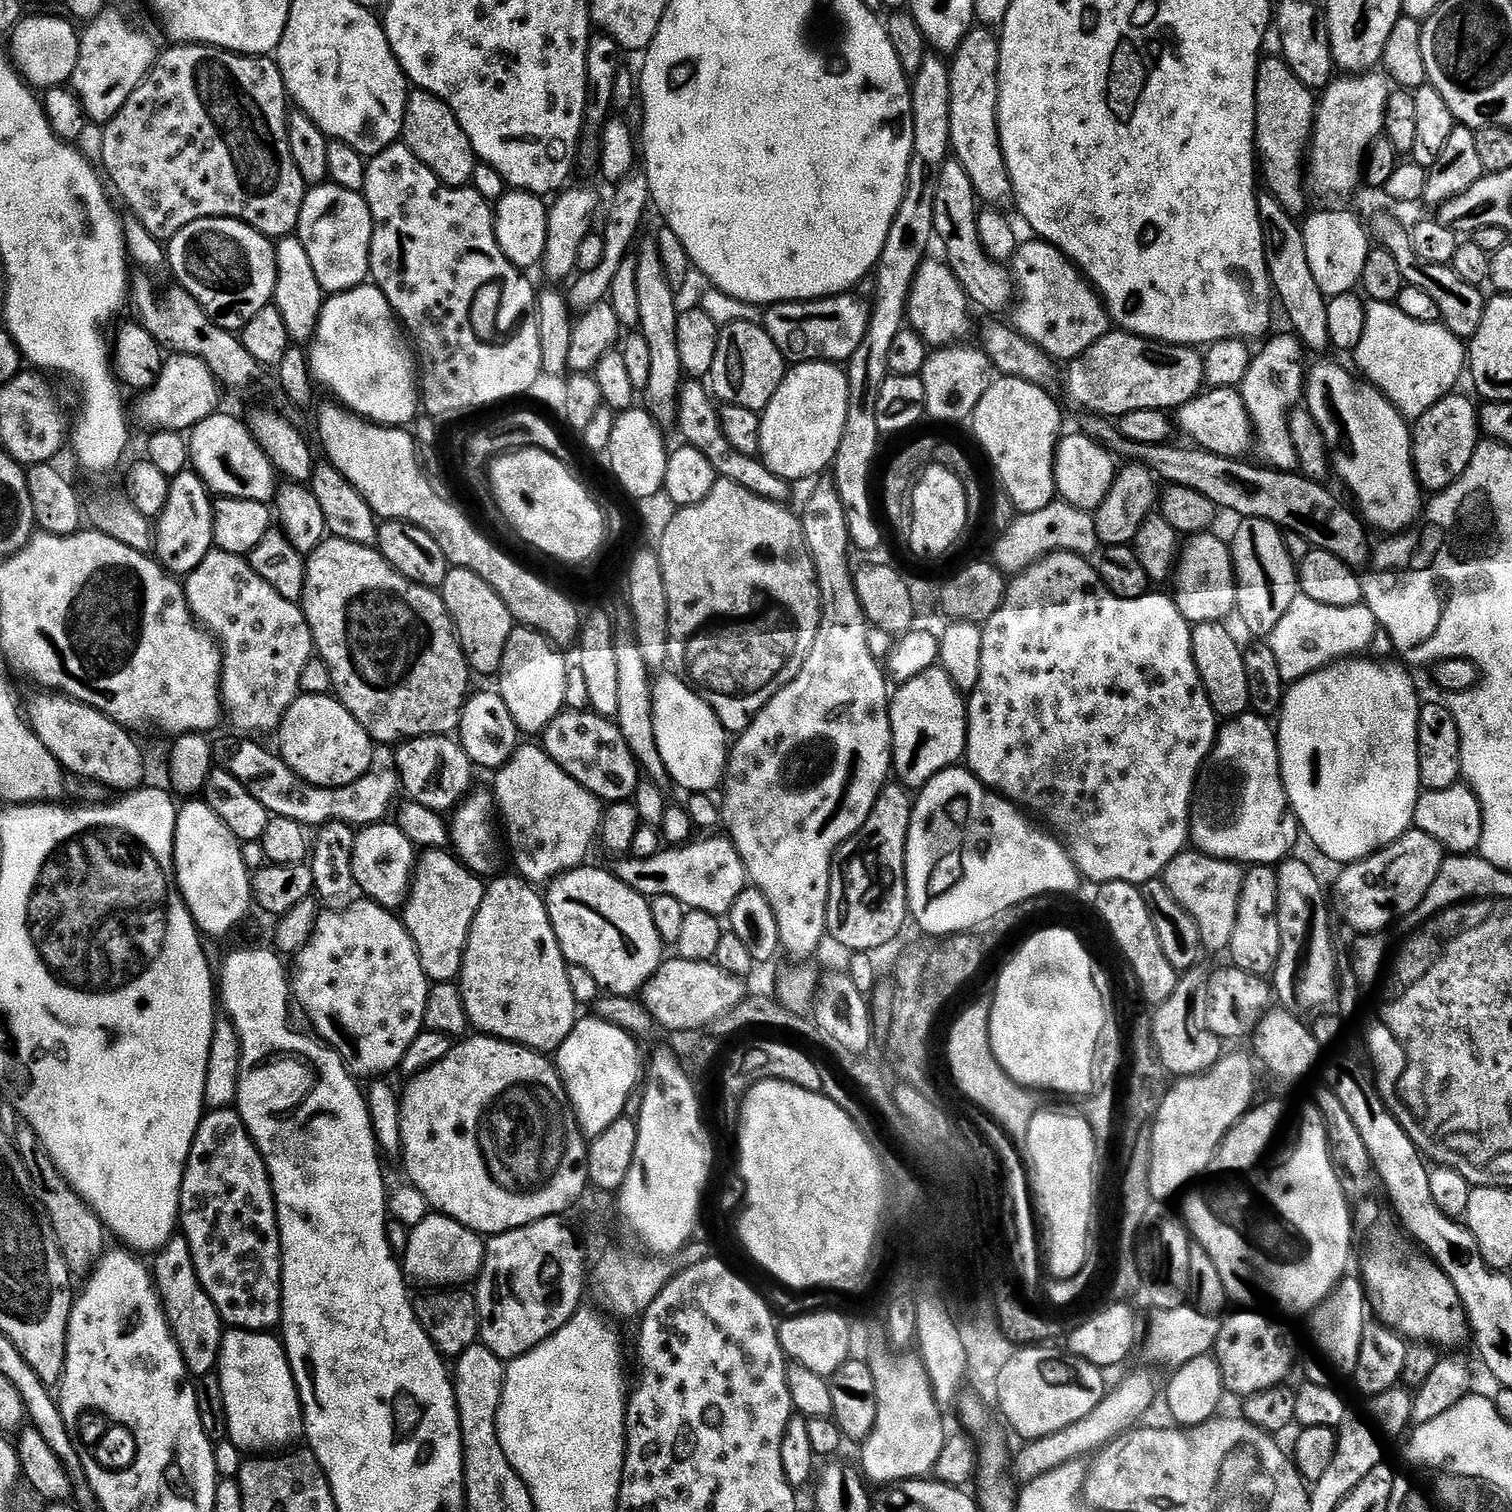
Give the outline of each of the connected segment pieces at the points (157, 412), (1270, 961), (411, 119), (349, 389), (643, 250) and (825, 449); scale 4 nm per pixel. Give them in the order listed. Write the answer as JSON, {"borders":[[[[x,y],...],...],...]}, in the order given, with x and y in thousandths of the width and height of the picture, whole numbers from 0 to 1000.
{"borders":[[[[114,234],[108,239],[106,249],[90,267],[90,275],[98,284],[124,286],[144,272],[146,267],[144,252],[136,239],[130,235]]],[[[828,573],[823,577],[823,585],[819,597],[819,606],[816,610],[815,620],[812,624],[812,632],[815,632],[814,637],[826,643],[827,646],[838,646],[844,639],[847,630],[847,616],[844,612],[845,599],[845,575],[841,573]]],[[[271,60],[266,94],[294,122],[297,122],[298,124],[306,124],[313,121],[312,116],[315,114],[316,104],[311,91],[308,86],[306,86],[298,70],[286,61]]],[[[241,187],[231,193],[218,195],[214,199],[205,228],[206,231],[204,229],[202,233],[204,240],[208,238],[220,238],[220,255],[216,259],[222,261],[220,263],[230,272],[240,275],[247,280],[255,282],[270,282],[274,276],[275,270],[276,272],[276,246],[274,243],[274,235],[266,222],[262,207],[248,187]]],[[[431,157],[427,158],[421,168],[422,188],[423,218],[430,228],[430,251],[425,259],[427,271],[433,276],[436,282],[440,286],[447,282],[447,266],[449,264],[452,243],[448,231],[448,203],[446,192],[439,181],[437,175],[436,161]]],[[[547,238],[529,239],[526,243],[513,257],[513,260],[507,263],[505,272],[503,275],[502,304],[513,315],[524,319],[534,315],[547,313],[553,304],[553,298],[560,284],[560,271],[561,271],[561,247],[555,240]]]]}

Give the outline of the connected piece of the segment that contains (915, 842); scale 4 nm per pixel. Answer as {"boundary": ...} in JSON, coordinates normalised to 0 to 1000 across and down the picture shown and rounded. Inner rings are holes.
{"boundary":[[[630,507],[622,511],[618,515],[614,516],[610,521],[608,522],[603,533],[603,540],[602,541],[602,549],[599,554],[599,562],[598,563],[598,589],[599,591],[599,601],[603,603],[603,606],[606,608],[606,611],[609,614],[608,616],[615,618],[620,618],[627,614],[638,614],[645,609],[648,609],[650,606],[659,604],[664,601],[665,598],[669,598],[670,596],[675,595],[675,593],[681,593],[681,591],[688,590],[688,588],[704,588],[706,591],[711,591],[713,578],[707,574],[706,570],[702,565],[701,561],[698,558],[694,558],[690,553],[687,553],[685,550],[681,550],[683,546],[680,542],[677,543],[678,538],[673,536],[673,532],[669,530],[664,528],[663,526],[653,522],[642,510],[638,507]]]}

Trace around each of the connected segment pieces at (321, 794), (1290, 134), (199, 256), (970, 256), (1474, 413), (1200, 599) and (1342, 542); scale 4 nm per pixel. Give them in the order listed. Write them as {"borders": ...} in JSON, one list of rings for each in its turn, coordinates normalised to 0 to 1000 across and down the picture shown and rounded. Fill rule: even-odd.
{"borders":[[[[153,488],[151,492],[153,501],[149,505],[149,510],[155,512],[155,515],[157,515],[157,517],[160,517],[160,520],[163,520],[163,522],[165,522],[165,525],[168,525],[168,528],[171,528],[171,530],[173,530],[180,540],[192,541],[206,549],[218,544],[229,545],[237,549],[243,548],[244,545],[255,544],[259,540],[257,540],[259,537],[260,539],[263,531],[262,524],[263,526],[265,523],[261,510],[249,511],[249,509],[246,509],[228,521],[213,521],[211,519],[200,515],[188,503],[187,500],[182,497],[177,497],[169,491],[172,491],[167,488]]],[[[849,38],[834,39],[831,46],[831,94],[832,111],[835,114],[835,122],[844,130],[856,144],[862,138],[862,124],[864,127],[864,114],[861,109],[864,106],[864,99],[869,87],[869,80],[872,71],[868,59],[860,54],[856,46]]],[[[136,144],[131,147],[126,147],[126,149],[121,151],[119,154],[114,156],[110,161],[110,175],[114,180],[116,182],[116,187],[121,190],[122,193],[126,194],[130,198],[133,203],[135,204],[140,213],[145,217],[148,217],[150,220],[158,220],[165,213],[165,210],[168,210],[168,208],[171,208],[171,205],[178,203],[181,200],[181,196],[182,194],[183,189],[183,165],[181,159],[178,157],[175,156],[171,152],[168,152],[165,148],[161,148],[158,144],[155,146],[150,146],[149,144]]],[[[632,104],[625,106],[620,115],[620,123],[618,126],[618,156],[624,161],[624,169],[630,181],[638,190],[641,199],[653,206],[661,206],[666,204],[671,198],[671,188],[669,182],[663,174],[656,172],[651,167],[649,160],[647,157],[647,130],[642,115]],[[646,180],[651,180],[651,185],[646,186]]],[[[963,261],[954,262],[935,280],[934,306],[937,317],[939,318],[940,323],[944,325],[945,323],[947,327],[954,325],[965,317],[978,296],[976,290],[980,288],[977,268],[974,268],[968,262]]],[[[798,351],[786,354],[784,360],[782,358],[776,374],[776,396],[780,405],[789,414],[806,413],[817,405],[817,377],[815,374],[815,363],[802,352]]],[[[720,274],[716,276],[716,288],[728,294],[736,302],[750,303],[751,306],[756,307],[768,318],[771,317],[770,319],[773,321],[792,325],[799,330],[800,334],[804,335],[805,333],[807,336],[813,336],[813,338],[818,339],[818,342],[829,341],[839,344],[849,352],[860,354],[868,363],[882,366],[892,374],[902,374],[905,372],[905,353],[903,347],[897,343],[896,339],[894,342],[894,337],[885,329],[880,328],[875,323],[875,319],[856,312],[846,312],[841,308],[830,310],[828,307],[822,307],[822,304],[797,299],[793,295],[770,296],[772,295],[767,292],[753,294],[751,291],[743,288],[735,277],[724,274]]]]}

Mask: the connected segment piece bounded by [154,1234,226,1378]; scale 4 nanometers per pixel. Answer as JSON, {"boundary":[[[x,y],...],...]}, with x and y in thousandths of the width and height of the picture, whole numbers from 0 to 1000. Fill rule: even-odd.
{"boundary":[[[121,816],[114,817],[114,819],[103,829],[102,849],[104,853],[108,870],[116,890],[122,896],[122,902],[124,909],[128,911],[141,909],[142,905],[146,901],[146,888],[149,880],[149,876],[146,872],[144,866],[132,849],[130,838],[126,829],[124,820]]]}

